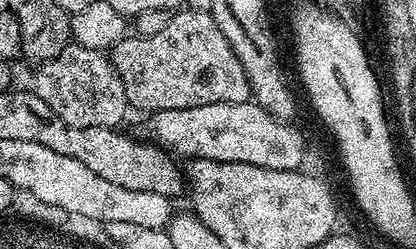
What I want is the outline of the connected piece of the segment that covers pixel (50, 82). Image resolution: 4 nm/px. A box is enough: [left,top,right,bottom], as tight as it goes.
[32,43,128,129]

